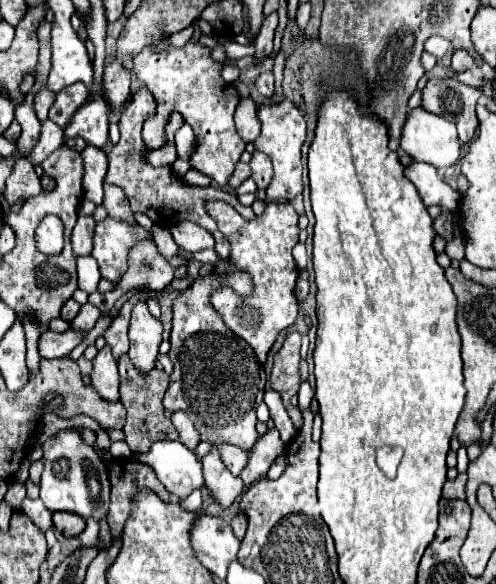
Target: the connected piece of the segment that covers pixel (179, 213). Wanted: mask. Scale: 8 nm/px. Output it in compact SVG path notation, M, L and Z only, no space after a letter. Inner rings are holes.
M140 89L132 101L126 105L126 109L120 115L120 141L114 145L114 149L108 153L108 173L106 173L106 181L114 183L118 187L122 187L126 191L126 195L130 197L130 205L136 213L146 213L154 223L160 225L176 225L184 219L194 221L198 225L202 225L206 231L210 231L216 239L216 253L222 259L230 257L230 245L228 239L218 231L218 225L210 219L210 215L206 213L204 205L206 201L226 201L228 205L232 205L244 219L254 219L252 207L242 207L238 197L234 193L224 193L222 189L192 189L186 187L182 181L172 179L172 171L170 167L150 167L148 163L142 161L142 155L146 151L144 143L142 143L142 123L146 121L146 117L150 113L154 113L156 109L156 101L152 97L152 93L148 93L148 89Z

